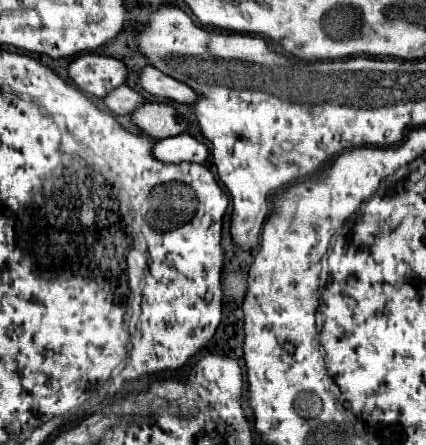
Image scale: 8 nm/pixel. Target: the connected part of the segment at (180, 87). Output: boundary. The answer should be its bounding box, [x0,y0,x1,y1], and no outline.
[138,67,200,103]

